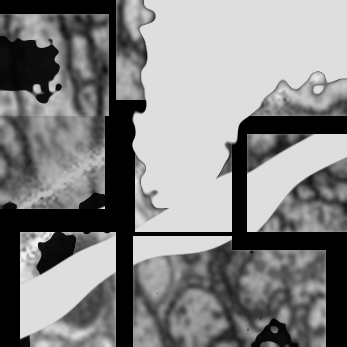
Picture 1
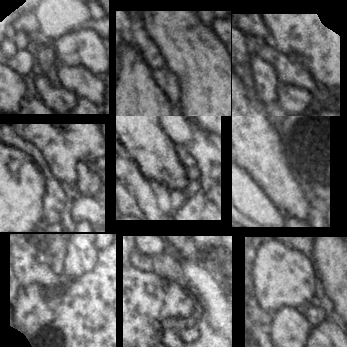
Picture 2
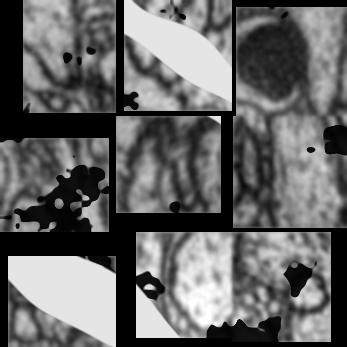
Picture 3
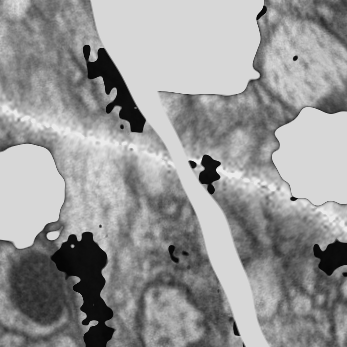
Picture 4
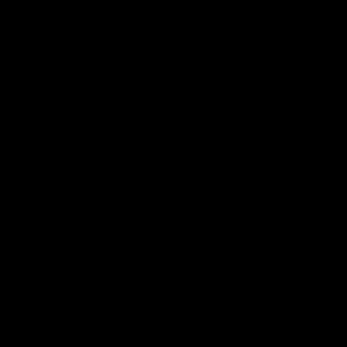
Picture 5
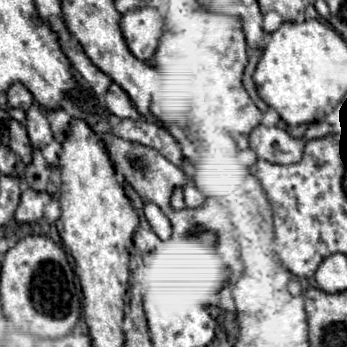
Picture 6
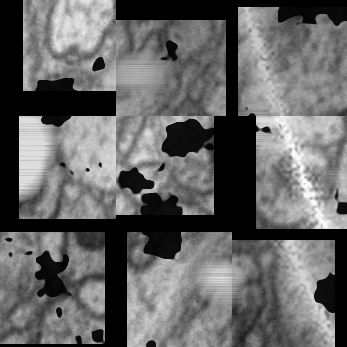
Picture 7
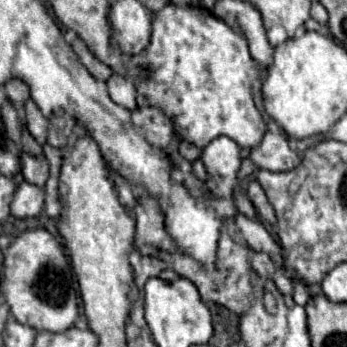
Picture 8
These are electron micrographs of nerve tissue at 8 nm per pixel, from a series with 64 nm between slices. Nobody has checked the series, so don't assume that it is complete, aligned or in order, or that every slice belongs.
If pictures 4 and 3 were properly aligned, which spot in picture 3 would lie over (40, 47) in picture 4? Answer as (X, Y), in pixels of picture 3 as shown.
(149, 177)

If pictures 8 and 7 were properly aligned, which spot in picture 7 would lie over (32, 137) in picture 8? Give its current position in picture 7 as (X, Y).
(247, 329)

